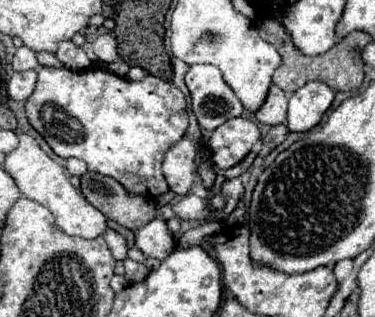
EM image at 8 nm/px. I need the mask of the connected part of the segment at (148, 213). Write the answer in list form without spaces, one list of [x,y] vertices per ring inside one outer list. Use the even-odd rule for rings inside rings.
[[[85,172],[81,176],[79,190],[95,208],[99,208],[105,216],[109,216],[109,220],[129,230],[137,230],[157,216],[157,206],[153,200],[141,196],[135,198],[127,196],[125,188],[109,176]]]

